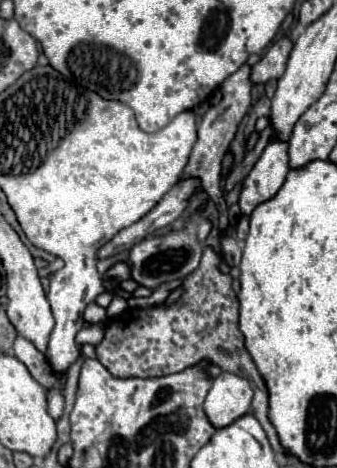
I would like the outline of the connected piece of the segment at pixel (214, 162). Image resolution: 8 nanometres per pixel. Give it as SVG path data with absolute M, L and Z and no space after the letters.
M245 63L241 65L233 75L229 75L223 83L221 83L221 93L223 93L223 99L213 105L201 119L201 125L199 125L199 137L197 137L197 143L193 147L193 153L191 153L191 159L183 171L183 177L199 177L201 183L203 183L203 189L205 193L213 199L213 203L217 205L217 209L225 215L227 211L227 205L223 201L223 195L221 195L221 187L219 187L219 175L221 175L221 161L225 157L225 151L231 143L231 139L235 137L235 131L243 119L243 115L247 113L249 105L251 105L251 81L249 81L249 73L251 73L251 67Z

